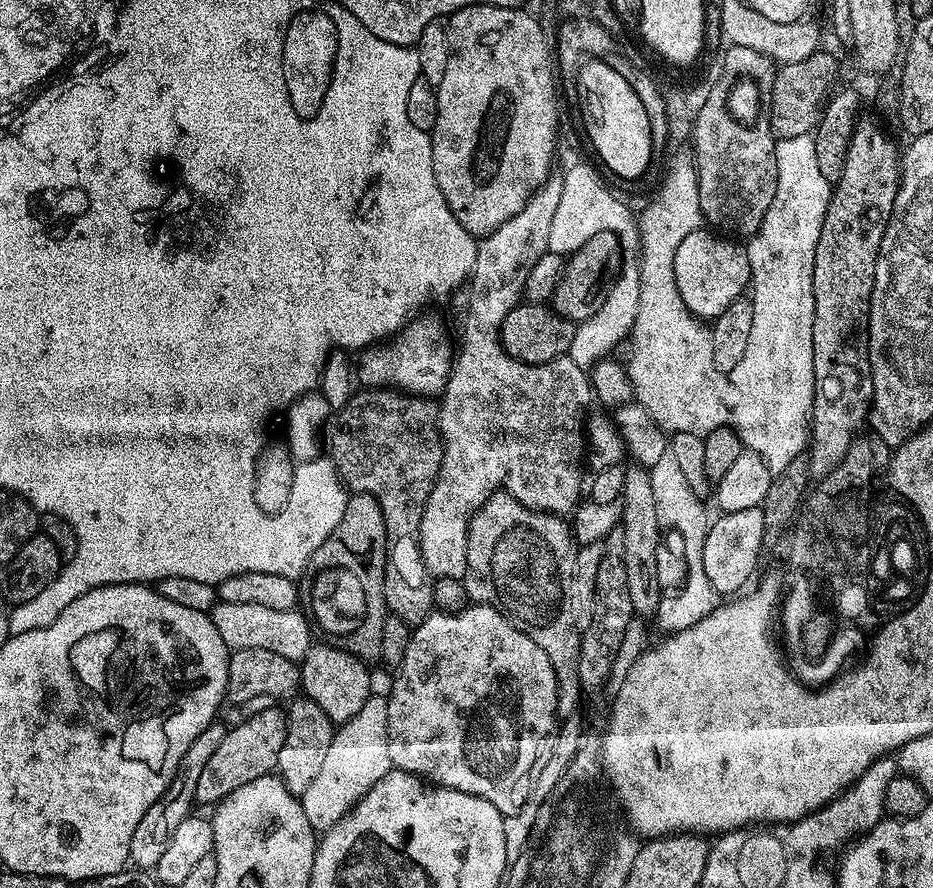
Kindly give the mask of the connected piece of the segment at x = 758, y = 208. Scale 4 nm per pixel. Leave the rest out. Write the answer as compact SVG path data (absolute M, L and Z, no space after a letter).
M732 46L727 49L722 64L722 74L711 83L709 97L706 98L702 108L694 113L692 132L690 139L691 155L694 157L697 178L698 202L703 219L717 233L727 234L732 238L750 238L762 226L762 218L766 216L766 210L770 210L770 202L774 202L774 190L776 189L776 142L777 137L772 134L772 127L768 121L768 107L772 97L772 78L774 75L774 62L769 56L758 54L758 50L748 50L746 46Z

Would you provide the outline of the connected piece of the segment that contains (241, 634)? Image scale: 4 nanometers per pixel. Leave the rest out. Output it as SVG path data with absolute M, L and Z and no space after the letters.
M220 602L212 609L210 615L218 634L222 634L222 642L226 642L230 650L237 648L272 650L274 654L282 654L282 658L299 662L314 643L309 617L301 612L300 610L290 612L269 610L267 606L238 606Z

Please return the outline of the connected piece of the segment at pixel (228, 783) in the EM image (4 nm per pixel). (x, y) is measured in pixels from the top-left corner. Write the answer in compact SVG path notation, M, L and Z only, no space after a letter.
M273 706L262 710L257 716L245 715L241 724L225 731L224 740L214 750L210 762L202 766L202 778L196 784L195 803L215 806L229 796L238 786L246 786L248 780L262 778L273 771L278 762L280 741L286 738L286 715Z

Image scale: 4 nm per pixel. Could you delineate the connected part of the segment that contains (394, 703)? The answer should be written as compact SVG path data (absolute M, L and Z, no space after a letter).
M473 603L460 612L433 611L420 624L411 629L408 645L404 651L402 662L395 669L396 681L392 684L392 693L386 696L386 739L390 742L390 762L393 769L409 772L442 788L453 788L466 794L474 794L490 806L494 806L504 817L513 816L523 810L528 799L532 797L534 782L538 782L538 774L546 770L546 762L552 757L556 745L558 717L556 702L558 686L554 666L550 666L550 658L546 658L546 650L510 623L498 610L485 604Z

